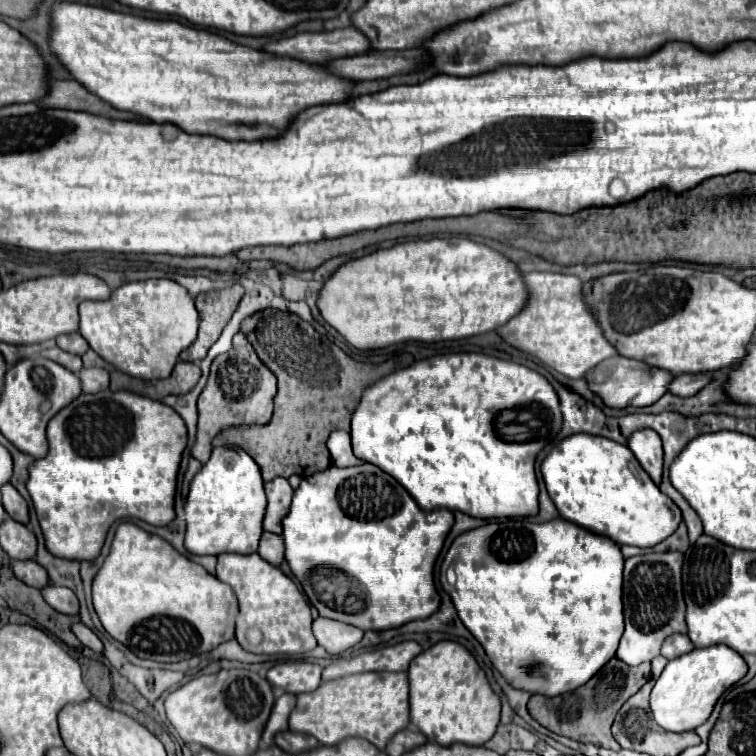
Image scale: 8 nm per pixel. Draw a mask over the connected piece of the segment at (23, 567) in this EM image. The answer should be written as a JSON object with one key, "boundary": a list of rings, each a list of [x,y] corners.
{"boundary":[[[12,560],[12,572],[24,584],[34,588],[42,588],[48,582],[48,574],[42,574],[42,566],[36,560]]]}

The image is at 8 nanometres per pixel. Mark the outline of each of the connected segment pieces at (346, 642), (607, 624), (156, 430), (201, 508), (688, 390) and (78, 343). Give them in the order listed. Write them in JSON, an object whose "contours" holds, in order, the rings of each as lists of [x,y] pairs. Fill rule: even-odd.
{"contours":[[[[316,618],[312,622],[312,632],[318,640],[318,644],[328,652],[328,654],[340,654],[348,648],[352,648],[354,644],[358,644],[364,636],[362,630],[358,630],[356,626],[348,626],[336,620],[328,620],[328,618]]],[[[506,518],[468,530],[452,542],[442,564],[442,586],[450,594],[464,626],[482,644],[504,680],[516,690],[552,698],[576,690],[614,658],[624,632],[622,566],[620,546],[608,536],[594,534],[564,518],[544,524]],[[450,564],[456,572],[454,584],[446,580]]],[[[102,390],[102,392],[96,392],[96,394],[80,394],[76,400],[72,400],[68,406],[64,406],[48,422],[46,436],[48,436],[48,454],[44,458],[36,460],[28,468],[30,474],[28,474],[26,488],[30,492],[32,506],[36,510],[36,518],[38,518],[38,524],[42,528],[44,544],[46,544],[50,554],[56,554],[58,558],[68,558],[68,560],[94,560],[104,546],[108,526],[112,522],[120,520],[120,518],[138,518],[138,520],[148,522],[152,526],[166,526],[168,522],[172,522],[172,518],[174,518],[174,496],[176,496],[176,476],[178,476],[184,446],[186,446],[186,430],[184,430],[182,418],[170,406],[166,406],[158,400],[150,400],[146,396],[138,396],[138,394],[128,392],[128,390],[120,390],[120,392]]],[[[216,446],[210,460],[194,476],[184,504],[186,538],[184,548],[190,554],[252,554],[258,548],[262,520],[266,510],[264,482],[258,464],[236,446]]],[[[680,374],[680,376],[674,376],[674,380],[668,386],[668,392],[674,396],[688,398],[698,394],[708,382],[710,378],[706,374]]],[[[72,332],[72,334],[62,334],[56,338],[56,344],[66,350],[66,352],[72,352],[72,354],[84,354],[90,346],[88,342],[78,334],[78,332]]]]}

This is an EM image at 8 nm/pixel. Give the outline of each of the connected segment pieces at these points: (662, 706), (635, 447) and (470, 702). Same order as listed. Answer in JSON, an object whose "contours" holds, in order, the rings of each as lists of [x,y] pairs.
{"contours":[[[[724,644],[694,648],[692,652],[678,656],[666,664],[662,676],[652,688],[650,712],[658,722],[658,726],[664,730],[670,730],[670,732],[694,730],[696,726],[708,720],[722,692],[728,690],[732,684],[736,684],[746,674],[746,670],[748,666],[744,658],[736,650]]],[[[642,428],[642,430],[636,430],[628,438],[626,446],[632,450],[632,454],[636,456],[640,466],[648,472],[652,482],[660,484],[660,478],[662,478],[662,442],[660,442],[660,436],[650,428]]],[[[438,642],[410,662],[410,724],[414,724],[428,742],[440,746],[468,744],[482,746],[488,742],[500,720],[500,698],[492,692],[486,674],[472,654],[458,642]]]]}

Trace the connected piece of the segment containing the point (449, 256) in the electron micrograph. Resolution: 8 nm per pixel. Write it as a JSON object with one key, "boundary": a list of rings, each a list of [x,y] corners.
{"boundary":[[[452,236],[426,242],[410,240],[346,262],[324,282],[318,308],[322,318],[354,348],[376,350],[406,340],[442,342],[494,332],[520,314],[526,308],[528,298],[530,290],[514,260],[486,244],[472,242],[464,236]]]}

